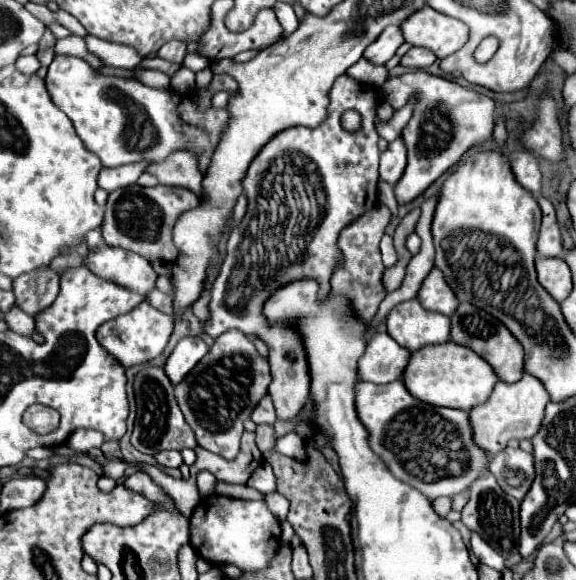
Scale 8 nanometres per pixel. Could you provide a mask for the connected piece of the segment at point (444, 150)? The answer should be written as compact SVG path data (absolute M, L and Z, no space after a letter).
M425 71L405 73L401 77L389 77L381 87L381 99L393 109L401 109L413 99L413 117L403 129L403 141L407 147L407 169L395 185L399 203L409 203L419 197L437 177L451 169L473 145L489 139L495 129L495 101L457 85L449 79L429 75Z

